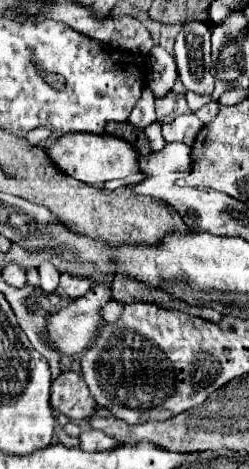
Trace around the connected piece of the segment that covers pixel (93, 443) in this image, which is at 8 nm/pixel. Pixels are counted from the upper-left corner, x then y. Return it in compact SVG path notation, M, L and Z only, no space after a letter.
M85 428L79 436L81 440L81 448L87 450L87 452L105 452L105 450L111 450L115 446L119 446L119 442L115 438L109 438L105 432L99 432L99 430L89 430Z

